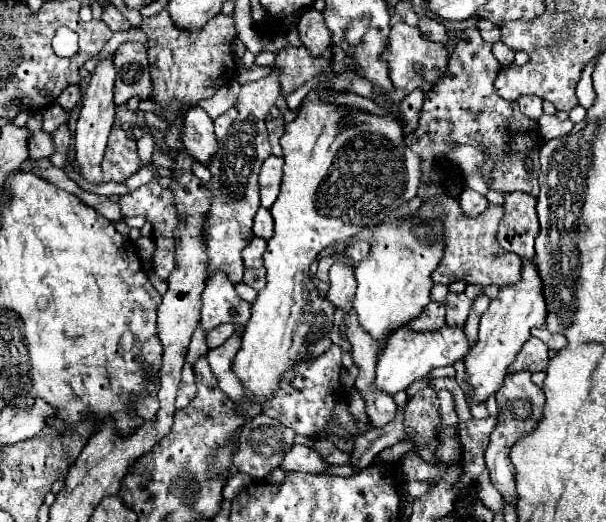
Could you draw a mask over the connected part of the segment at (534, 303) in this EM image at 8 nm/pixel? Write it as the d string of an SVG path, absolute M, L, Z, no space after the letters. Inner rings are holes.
M522 263L522 281L502 287L498 299L490 301L488 311L480 319L478 343L464 357L468 383L474 389L474 401L486 401L492 393L500 389L504 377L508 375L508 365L516 359L522 345L528 341L530 329L544 327L544 317L546 305L536 267L532 263Z

